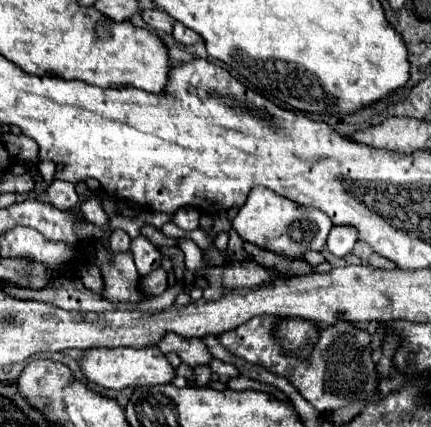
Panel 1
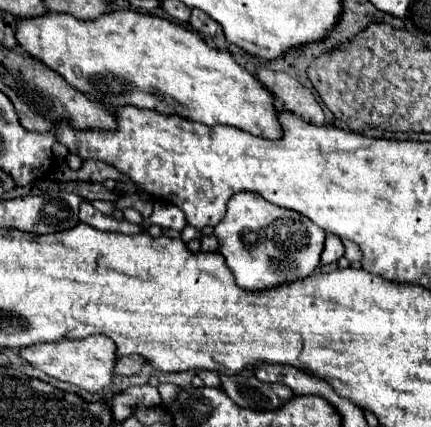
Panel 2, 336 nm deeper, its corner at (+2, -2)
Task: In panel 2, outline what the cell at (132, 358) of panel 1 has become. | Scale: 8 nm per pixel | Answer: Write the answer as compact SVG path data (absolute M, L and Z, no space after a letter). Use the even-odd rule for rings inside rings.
M92 334L82 340L56 340L56 342L44 342L44 344L34 344L28 348L22 348L20 358L24 358L30 366L46 372L48 376L74 384L86 392L98 392L104 386L112 382L114 376L114 364L116 364L116 348L112 340L104 334Z

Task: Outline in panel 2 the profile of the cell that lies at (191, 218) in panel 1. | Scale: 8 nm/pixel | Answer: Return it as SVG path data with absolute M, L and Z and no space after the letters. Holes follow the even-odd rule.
M158 200L154 204L154 212L152 212L152 216L146 222L148 222L148 226L150 224L158 224L162 228L172 228L176 232L180 232L186 226L184 212L178 206L172 206L172 204L164 202L164 200Z

